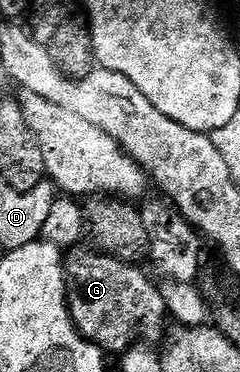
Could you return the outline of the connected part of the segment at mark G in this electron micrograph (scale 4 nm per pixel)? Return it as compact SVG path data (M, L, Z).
M76 247L71 250L64 258L64 282L66 283L66 295L68 296L68 310L72 316L72 322L76 325L76 330L82 334L84 340L94 343L99 349L103 349L105 354L112 355L112 353L117 353L117 355L123 355L128 352L129 349L133 348L137 344L136 336L139 335L140 329L144 332L145 342L156 343L160 336L164 333L164 324L170 321L170 314L167 309L166 300L164 300L161 293L161 286L159 284L152 282L146 274L143 273L143 268L137 267L135 265L128 265L125 261L120 261L117 257L110 257L106 253L101 253L95 248L89 247L89 249L84 249L85 247Z

